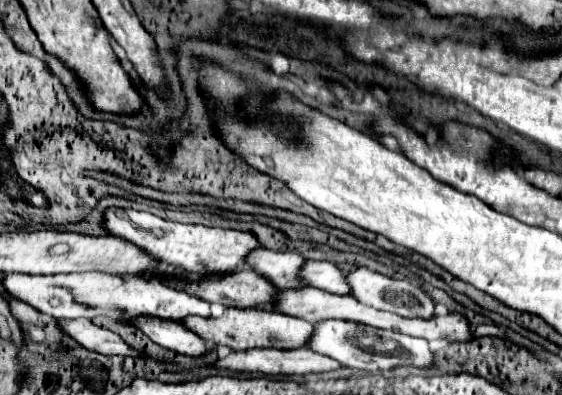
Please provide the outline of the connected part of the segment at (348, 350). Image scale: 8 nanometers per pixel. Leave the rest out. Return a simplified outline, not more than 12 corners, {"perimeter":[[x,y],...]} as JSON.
{"perimeter":[[336,320],[308,348],[372,372],[430,366],[426,340]]}

